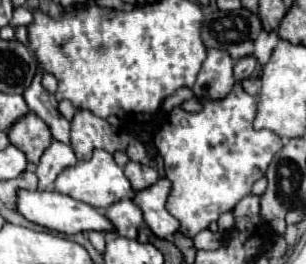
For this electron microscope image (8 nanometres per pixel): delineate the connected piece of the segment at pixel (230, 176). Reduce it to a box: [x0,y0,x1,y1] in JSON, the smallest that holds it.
[153,82,283,238]

